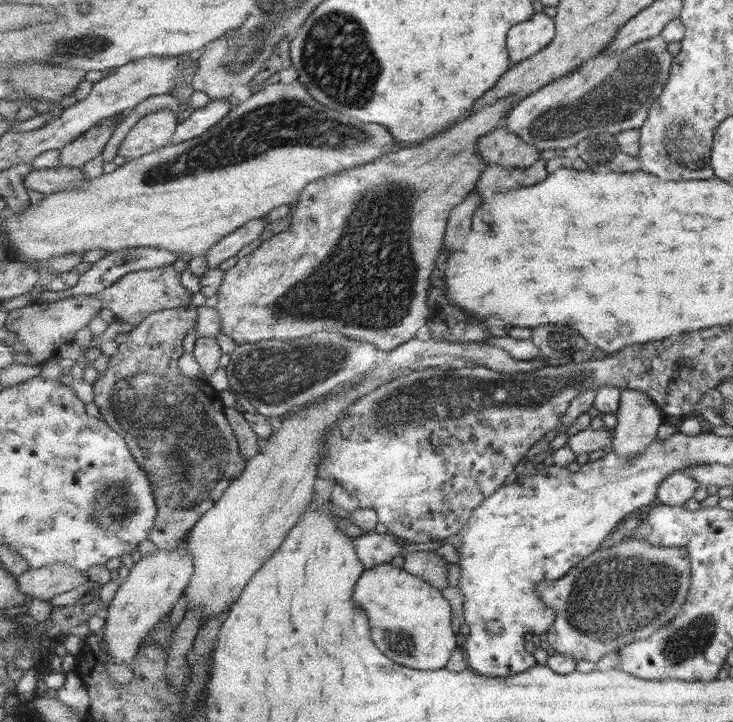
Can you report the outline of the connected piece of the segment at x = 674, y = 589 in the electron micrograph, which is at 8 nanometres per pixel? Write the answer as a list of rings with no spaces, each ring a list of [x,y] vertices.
[[[634,534],[625,536],[612,547],[601,548],[585,559],[568,578],[544,580],[536,584],[538,596],[558,610],[555,625],[545,638],[558,653],[572,656],[578,663],[582,660],[598,663],[604,656],[616,653],[622,647],[643,639],[656,629],[674,620],[682,607],[691,585],[691,562],[686,547],[654,546]]]

